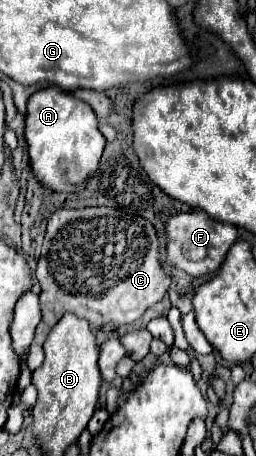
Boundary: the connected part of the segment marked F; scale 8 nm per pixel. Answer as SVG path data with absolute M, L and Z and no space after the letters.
M190 211L190 213L178 213L170 217L168 221L168 249L164 257L164 265L170 269L184 269L192 277L202 277L214 273L222 261L232 243L236 243L236 227L228 223L220 223L204 211Z

